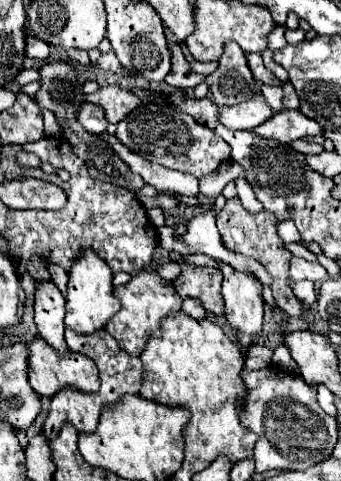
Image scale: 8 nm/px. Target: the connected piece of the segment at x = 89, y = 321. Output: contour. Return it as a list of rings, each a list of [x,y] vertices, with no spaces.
[[[91,248],[83,252],[83,256],[77,256],[71,264],[69,282],[67,282],[67,314],[65,324],[81,334],[91,334],[107,324],[107,320],[121,308],[119,300],[113,296],[113,272],[107,266],[107,262],[97,256]]]

